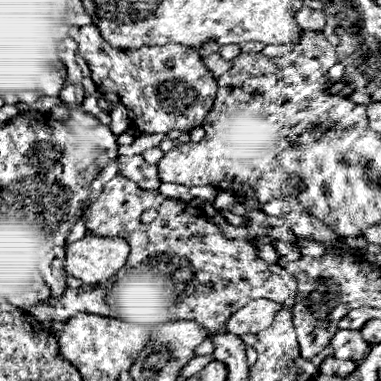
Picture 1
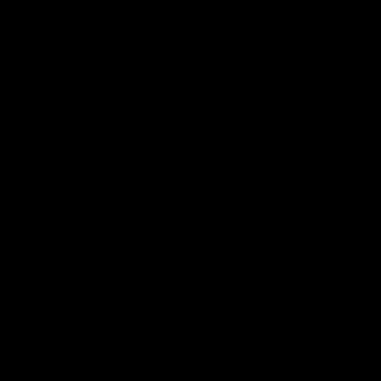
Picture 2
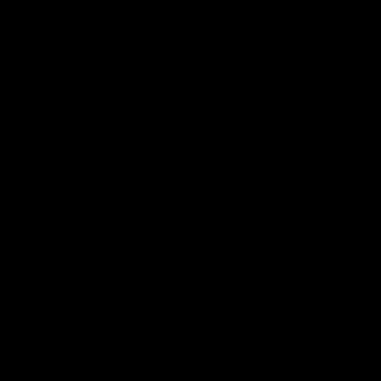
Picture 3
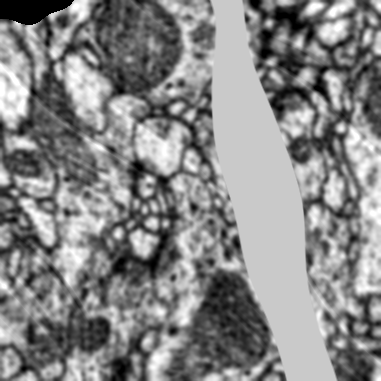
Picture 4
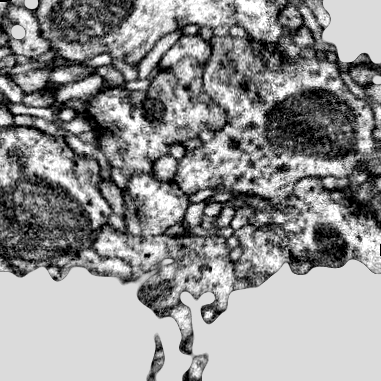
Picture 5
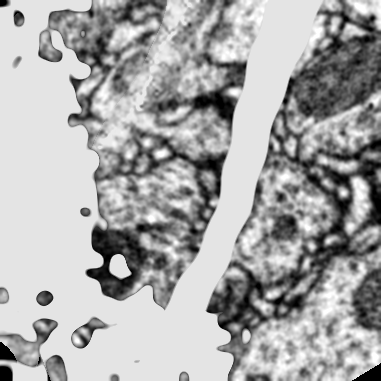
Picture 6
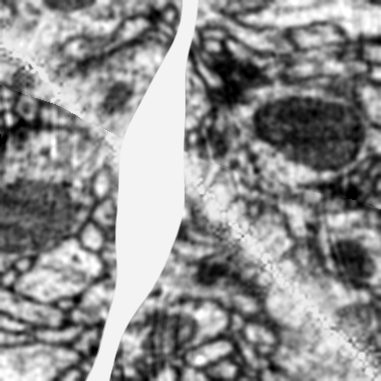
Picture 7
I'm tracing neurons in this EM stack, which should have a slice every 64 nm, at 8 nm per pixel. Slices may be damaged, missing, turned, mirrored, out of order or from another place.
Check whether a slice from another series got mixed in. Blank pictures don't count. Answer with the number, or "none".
none

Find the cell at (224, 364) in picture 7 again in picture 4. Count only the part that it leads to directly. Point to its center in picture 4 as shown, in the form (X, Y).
(5, 203)

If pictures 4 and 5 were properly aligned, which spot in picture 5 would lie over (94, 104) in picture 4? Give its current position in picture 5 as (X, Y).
(105, 270)

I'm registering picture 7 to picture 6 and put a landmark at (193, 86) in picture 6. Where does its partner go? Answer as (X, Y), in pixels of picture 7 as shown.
(186, 259)

